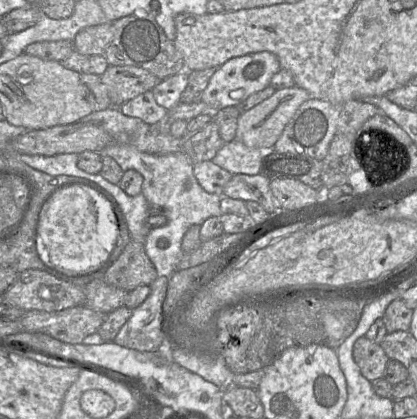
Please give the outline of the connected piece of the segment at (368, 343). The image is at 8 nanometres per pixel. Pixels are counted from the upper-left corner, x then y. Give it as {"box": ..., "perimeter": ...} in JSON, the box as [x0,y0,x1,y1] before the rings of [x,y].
{"box":[353,336,389,382],"perimeter":[[[366,336],[358,338],[353,345],[353,359],[361,374],[370,382],[384,377],[389,361],[380,344]]]}

